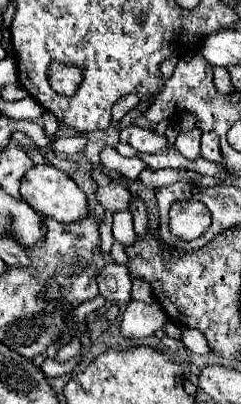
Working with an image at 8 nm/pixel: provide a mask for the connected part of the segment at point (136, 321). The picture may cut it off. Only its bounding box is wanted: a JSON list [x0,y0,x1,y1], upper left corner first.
[120,300,168,339]

